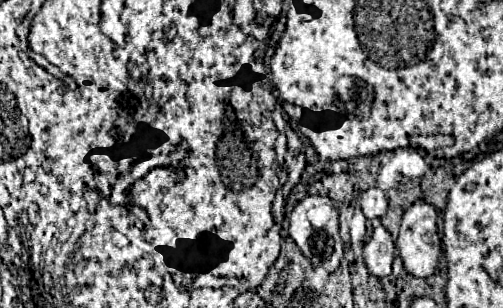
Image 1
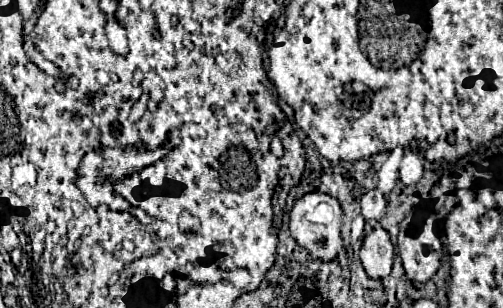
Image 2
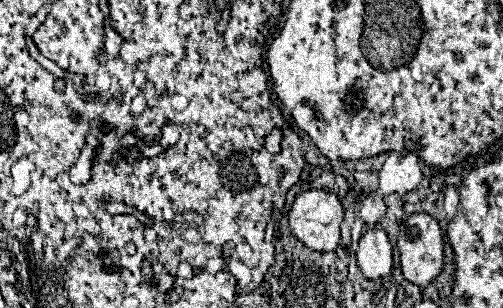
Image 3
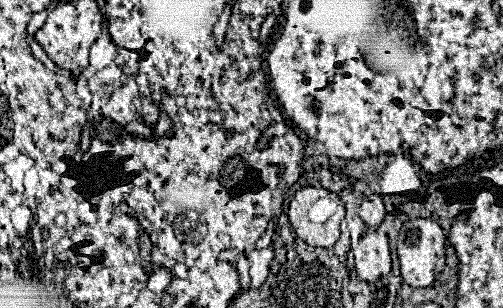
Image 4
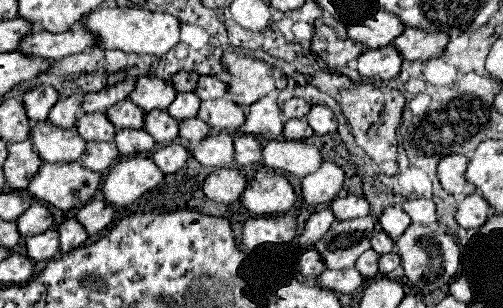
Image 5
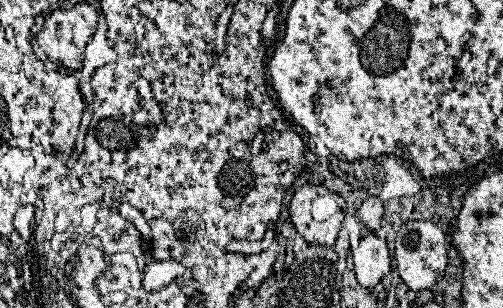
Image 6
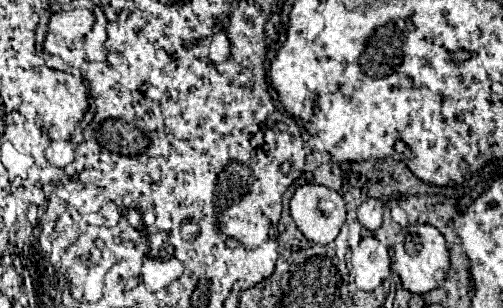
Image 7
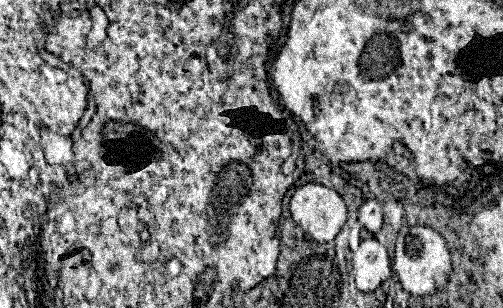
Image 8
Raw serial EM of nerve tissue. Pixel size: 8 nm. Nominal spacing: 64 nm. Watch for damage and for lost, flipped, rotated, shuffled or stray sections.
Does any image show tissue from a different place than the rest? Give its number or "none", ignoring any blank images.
5

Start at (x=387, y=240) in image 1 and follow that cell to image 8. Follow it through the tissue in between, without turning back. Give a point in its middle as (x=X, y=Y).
(x=372, y=266)

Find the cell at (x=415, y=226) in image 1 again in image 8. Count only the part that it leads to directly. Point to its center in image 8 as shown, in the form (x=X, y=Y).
(x=422, y=264)

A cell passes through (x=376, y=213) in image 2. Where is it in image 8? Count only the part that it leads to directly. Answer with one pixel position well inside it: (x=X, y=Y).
(x=371, y=217)

